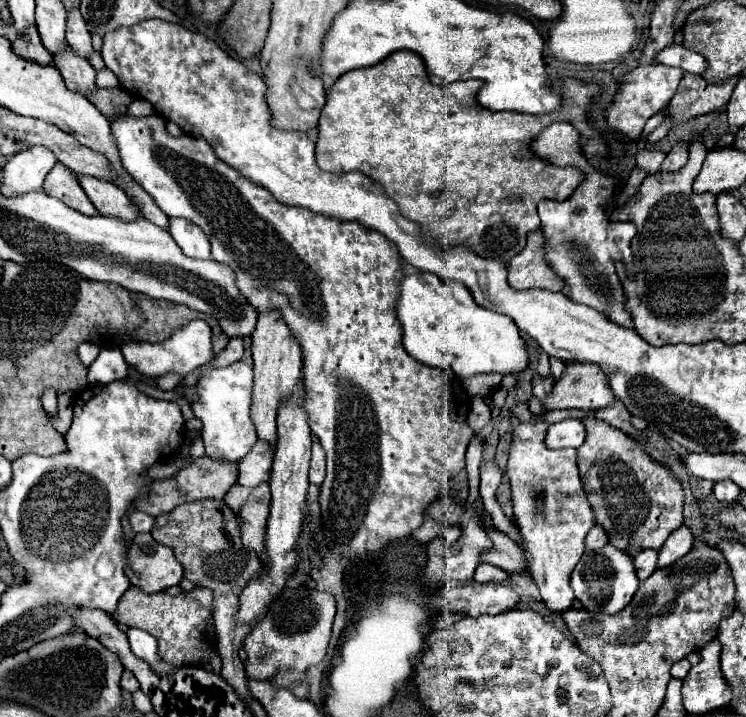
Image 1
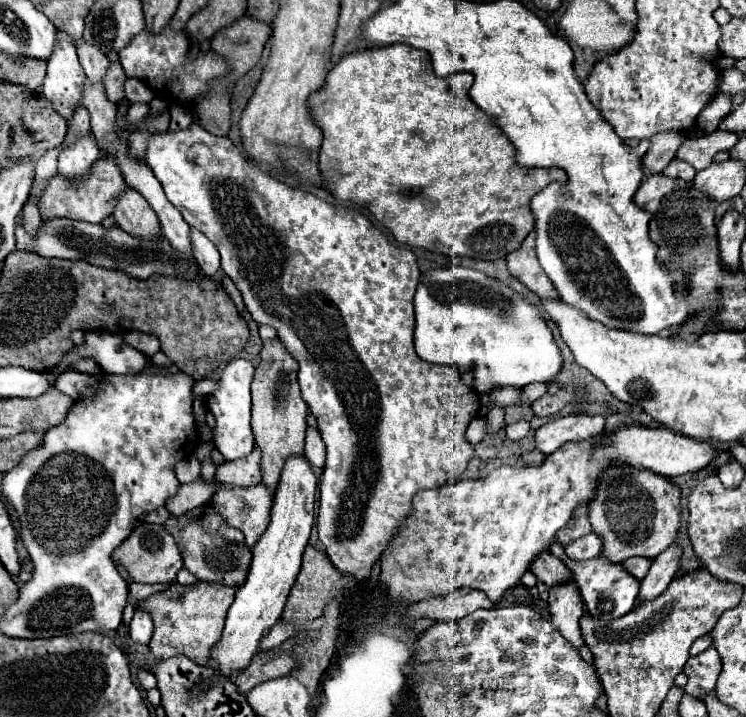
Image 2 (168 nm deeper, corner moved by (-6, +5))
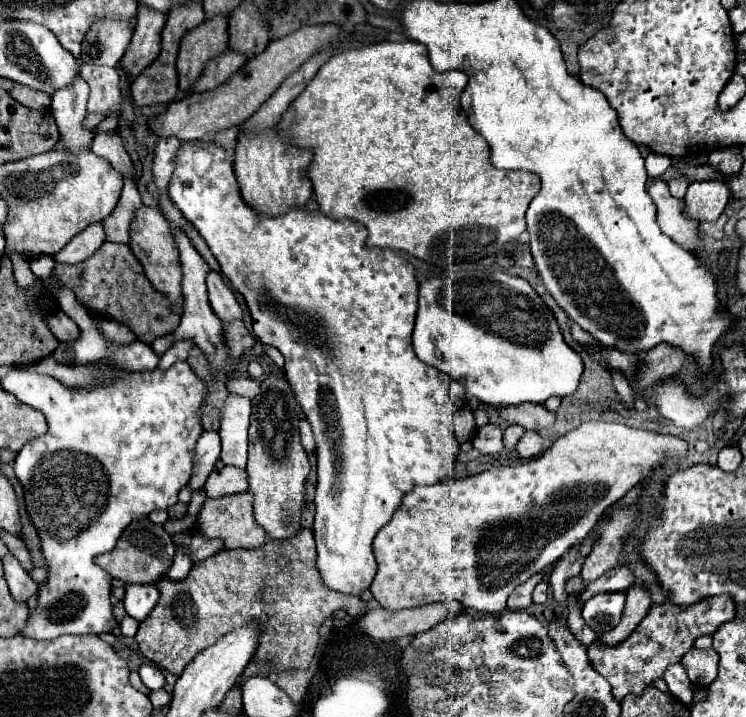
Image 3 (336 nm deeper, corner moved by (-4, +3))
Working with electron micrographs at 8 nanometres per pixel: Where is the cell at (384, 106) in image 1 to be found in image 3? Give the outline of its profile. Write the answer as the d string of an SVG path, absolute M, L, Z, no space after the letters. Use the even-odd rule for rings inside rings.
M410 40L404 42L376 42L376 44L364 44L358 48L342 50L340 54L334 54L332 60L328 60L322 70L318 70L316 78L306 86L306 90L292 102L292 106L282 114L282 132L290 134L296 138L300 146L308 146L314 152L314 160L308 168L308 176L314 186L314 196L316 202L320 204L320 210L326 216L332 218L352 218L356 222L362 222L368 228L368 240L366 246L380 246L380 248L394 248L394 250L404 250L424 262L436 264L436 266L450 266L456 262L472 260L472 258L486 258L486 256L496 256L496 264L510 268L512 258L508 252L516 246L516 238L526 232L526 222L524 222L524 212L530 204L530 200L540 192L540 178L530 172L520 172L520 170L498 170L490 162L490 146L484 140L482 134L478 134L470 122L466 112L460 106L460 94L464 92L464 86L468 82L468 76L460 70L448 70L444 74L432 70L430 60L428 60L428 50L424 44L416 44Z

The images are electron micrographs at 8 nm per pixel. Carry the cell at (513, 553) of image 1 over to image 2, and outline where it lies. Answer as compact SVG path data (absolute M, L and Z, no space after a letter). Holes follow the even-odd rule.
M546 554L546 556L538 556L538 560L534 560L534 568L532 572L538 576L540 582L544 582L548 588L554 588L558 584L566 584L566 582L572 582L572 572L568 570L568 566L558 560L556 556L552 554Z

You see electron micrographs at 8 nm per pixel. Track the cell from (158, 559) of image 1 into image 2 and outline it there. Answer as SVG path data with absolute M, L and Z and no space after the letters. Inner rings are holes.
M142 522L132 530L132 534L112 552L112 560L116 566L126 568L130 578L140 584L170 584L176 580L178 570L184 566L172 534L164 526L148 522Z

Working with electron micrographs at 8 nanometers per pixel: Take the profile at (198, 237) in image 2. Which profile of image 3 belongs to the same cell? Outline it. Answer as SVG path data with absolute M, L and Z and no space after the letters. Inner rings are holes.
M208 272L206 276L206 284L208 284L208 298L210 298L210 306L216 312L218 318L222 318L224 322L242 318L242 310L232 294L232 290L224 284L222 276L218 272Z

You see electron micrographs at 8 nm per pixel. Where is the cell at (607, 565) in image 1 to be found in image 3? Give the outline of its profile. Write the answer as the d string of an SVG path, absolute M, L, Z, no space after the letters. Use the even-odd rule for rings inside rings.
M604 592L596 594L582 606L582 616L586 624L600 636L608 630L612 630L624 612L626 594L624 592Z

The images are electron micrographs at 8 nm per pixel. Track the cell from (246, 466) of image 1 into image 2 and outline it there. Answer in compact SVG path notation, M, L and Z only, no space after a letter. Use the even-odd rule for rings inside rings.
M254 450L246 458L224 462L222 466L218 466L216 482L244 488L260 484L260 452Z

